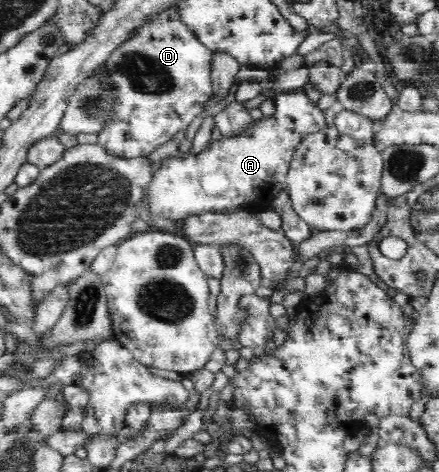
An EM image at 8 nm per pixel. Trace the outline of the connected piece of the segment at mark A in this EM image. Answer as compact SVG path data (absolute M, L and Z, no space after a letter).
M305 86L281 93L273 101L275 114L257 120L245 134L212 140L195 156L165 157L148 186L149 214L177 222L245 204L259 211L270 208L272 200L287 188L286 174L296 146L306 134L319 132L328 125L323 110L311 101Z

